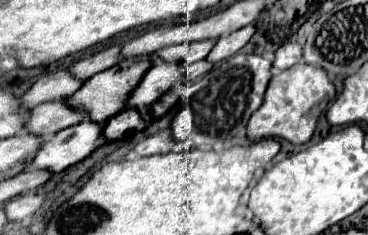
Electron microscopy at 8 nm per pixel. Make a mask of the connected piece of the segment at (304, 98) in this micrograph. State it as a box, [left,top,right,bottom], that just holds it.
[247,63,335,145]

